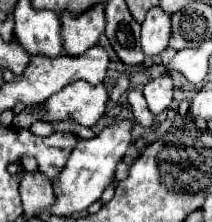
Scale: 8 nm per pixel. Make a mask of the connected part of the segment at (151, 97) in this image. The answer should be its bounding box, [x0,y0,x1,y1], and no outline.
[143,74,175,114]

